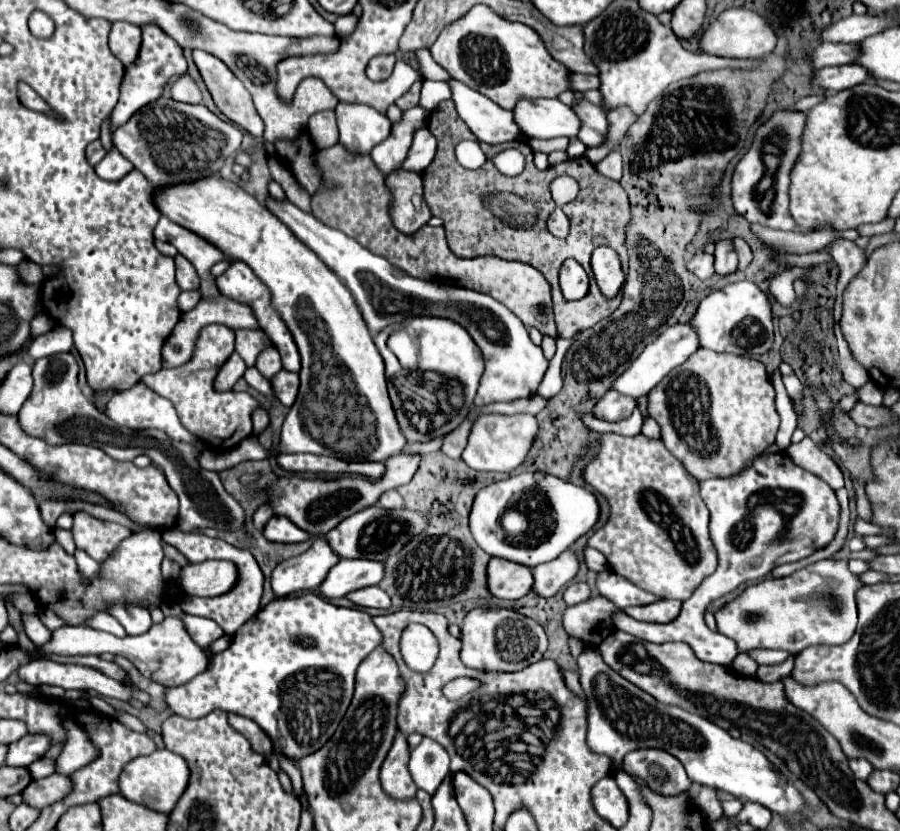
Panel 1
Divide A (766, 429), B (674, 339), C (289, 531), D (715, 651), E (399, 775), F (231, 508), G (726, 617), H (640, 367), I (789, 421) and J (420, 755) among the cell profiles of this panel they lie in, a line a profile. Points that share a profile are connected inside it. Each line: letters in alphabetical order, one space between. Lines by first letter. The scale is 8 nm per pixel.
A
B H
C
D
E
F
G
I
J

